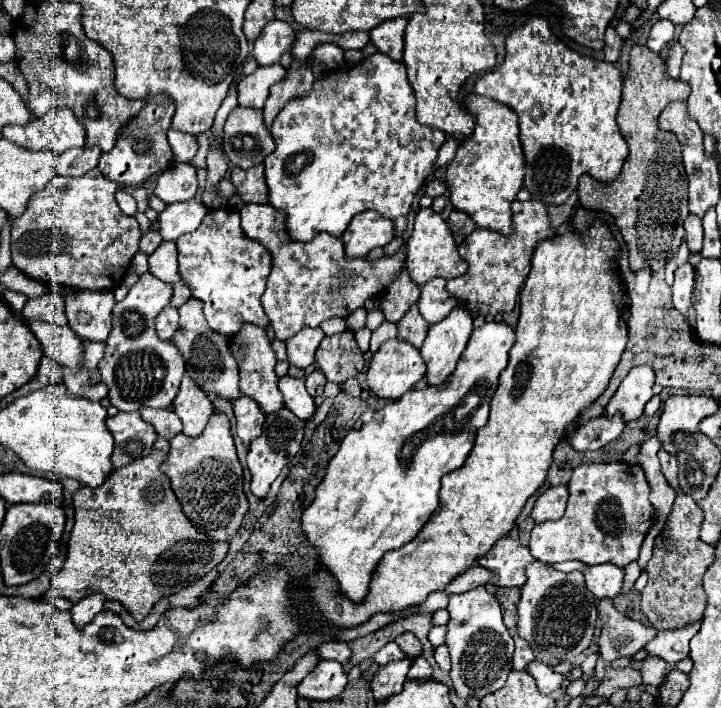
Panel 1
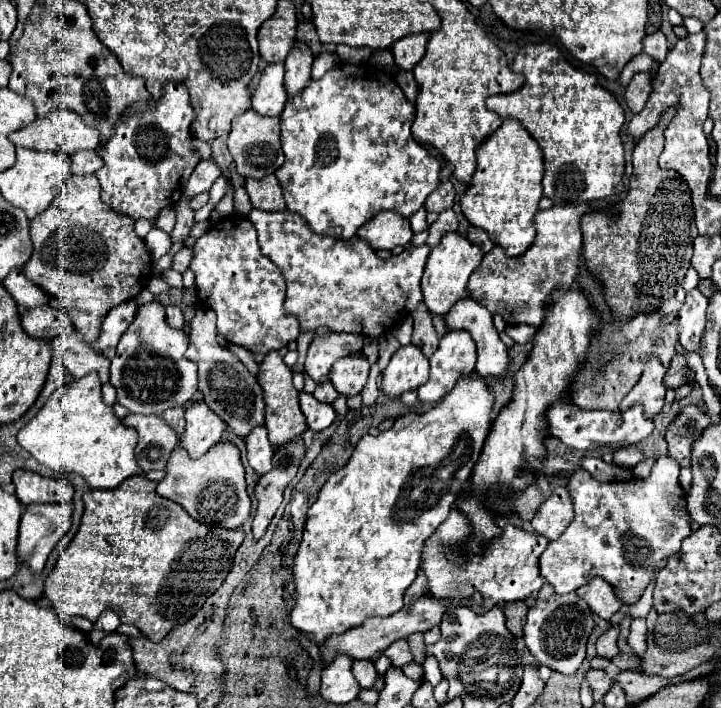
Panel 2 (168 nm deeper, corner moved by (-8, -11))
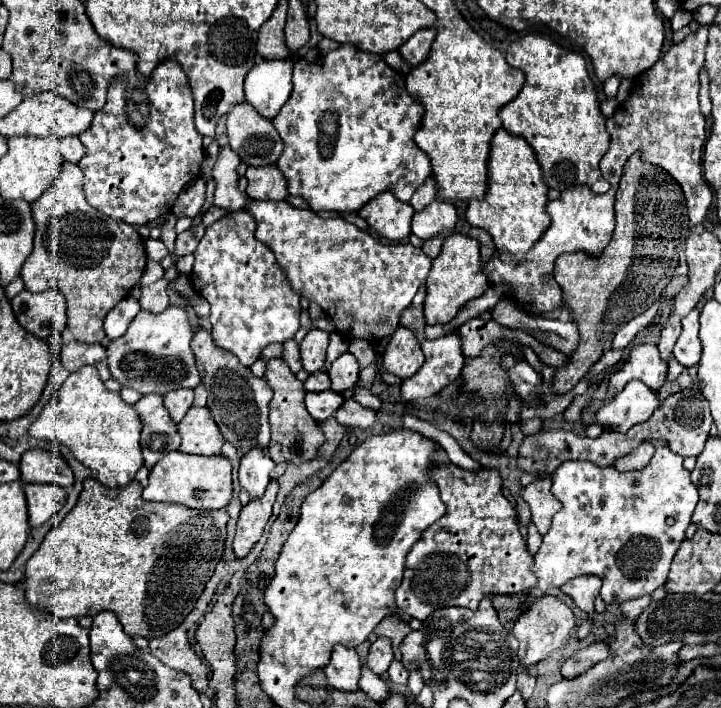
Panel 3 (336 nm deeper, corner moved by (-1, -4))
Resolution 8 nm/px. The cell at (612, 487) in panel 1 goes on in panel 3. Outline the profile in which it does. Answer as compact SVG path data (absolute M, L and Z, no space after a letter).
M659 446L651 462L637 472L619 472L613 466L601 468L585 460L565 460L551 476L551 492L563 504L553 518L551 530L543 536L539 552L533 556L531 572L537 584L531 588L533 594L541 596L551 588L561 588L565 582L593 574L603 580L605 604L623 604L627 600L651 594L657 590L669 574L679 544L685 540L685 530L691 524L691 514L699 502L699 492L689 480L689 472L683 468L683 458L673 454L667 446Z

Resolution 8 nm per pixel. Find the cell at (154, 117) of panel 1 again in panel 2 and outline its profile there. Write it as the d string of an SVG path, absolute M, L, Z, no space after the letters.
M166 83L164 93L162 93L160 99L156 99L156 101L152 99L152 101L144 103L142 107L140 107L140 105L134 105L134 107L132 107L132 113L126 115L126 117L124 117L124 113L122 113L122 119L118 119L118 123L114 123L114 135L110 135L108 141L102 141L102 143L96 147L98 157L104 161L102 171L98 171L98 175L96 175L98 181L100 181L100 189L102 189L102 193L100 193L102 203L106 203L106 205L108 205L112 211L116 211L118 215L128 215L128 217L132 217L134 221L136 221L136 219L154 221L154 219L158 217L160 209L172 207L174 203L178 203L178 199L180 199L180 195L182 195L182 191L184 191L184 187L186 187L186 183L188 183L190 173L194 171L194 167L196 167L198 161L200 161L200 155L198 155L198 151L196 151L196 147L194 147L194 143L192 143L192 135L190 135L190 125L192 125L192 121L194 121L194 109L192 109L192 105L190 105L190 95L188 95L186 87L182 87L182 83Z

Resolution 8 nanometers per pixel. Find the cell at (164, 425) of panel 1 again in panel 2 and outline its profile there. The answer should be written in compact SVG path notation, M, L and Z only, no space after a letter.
M172 407L170 411L166 411L164 415L162 415L164 419L166 419L166 423L178 433L178 435L182 435L182 431L184 431L184 407Z

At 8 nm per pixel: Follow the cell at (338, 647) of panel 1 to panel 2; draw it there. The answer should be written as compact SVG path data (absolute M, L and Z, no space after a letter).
M354 661L354 677L362 689L372 689L376 683L376 669L372 661Z

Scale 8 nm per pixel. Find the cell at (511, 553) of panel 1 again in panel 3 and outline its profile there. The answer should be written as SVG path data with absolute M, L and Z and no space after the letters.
M439 462L435 464L431 476L439 484L441 500L445 502L447 512L423 532L421 540L407 554L405 576L395 592L397 606L405 610L411 618L425 620L431 612L439 608L463 606L475 610L485 596L527 592L531 584L535 584L535 576L531 576L529 572L533 556L529 554L527 540L521 536L519 526L515 522L515 510L501 492L499 472L487 468L481 468L479 472L469 472L455 464Z

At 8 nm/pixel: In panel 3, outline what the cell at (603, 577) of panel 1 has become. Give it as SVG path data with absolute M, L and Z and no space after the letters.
M579 576L571 582L567 582L561 590L563 594L571 596L573 602L587 614L593 614L595 612L595 598L599 596L599 578L595 576Z

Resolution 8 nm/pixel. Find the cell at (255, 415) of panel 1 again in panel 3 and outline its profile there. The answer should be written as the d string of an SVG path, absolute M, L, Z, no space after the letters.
M255 446L241 456L239 484L243 490L249 492L249 498L257 498L265 492L265 488L271 480L273 466L275 466L275 462L267 456L263 446Z

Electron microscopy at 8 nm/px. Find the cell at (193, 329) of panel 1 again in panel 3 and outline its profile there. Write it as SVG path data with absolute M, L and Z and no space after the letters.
M199 328L193 336L191 348L197 358L197 368L203 380L203 386L209 390L207 408L211 410L221 434L231 442L239 452L247 452L255 444L269 444L269 422L267 422L267 404L271 400L271 388L263 378L251 374L251 370L235 356L223 348L217 348L211 334L205 328Z

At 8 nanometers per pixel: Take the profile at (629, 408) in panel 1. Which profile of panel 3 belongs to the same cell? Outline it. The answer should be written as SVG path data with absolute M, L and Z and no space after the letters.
M641 344L631 352L629 362L609 378L607 396L617 396L629 380L645 382L653 392L657 392L667 380L667 364L661 360L655 344Z

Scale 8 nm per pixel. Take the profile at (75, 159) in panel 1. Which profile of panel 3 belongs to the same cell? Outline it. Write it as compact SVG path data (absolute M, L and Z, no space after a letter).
M59 138L59 150L67 162L79 162L85 154L85 148L79 138Z

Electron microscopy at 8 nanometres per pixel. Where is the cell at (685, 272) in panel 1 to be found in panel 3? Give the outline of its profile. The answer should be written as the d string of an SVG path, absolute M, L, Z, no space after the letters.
M693 308L685 318L681 318L681 336L673 348L673 354L679 364L685 368L695 366L701 356L701 342L699 342L699 310Z

